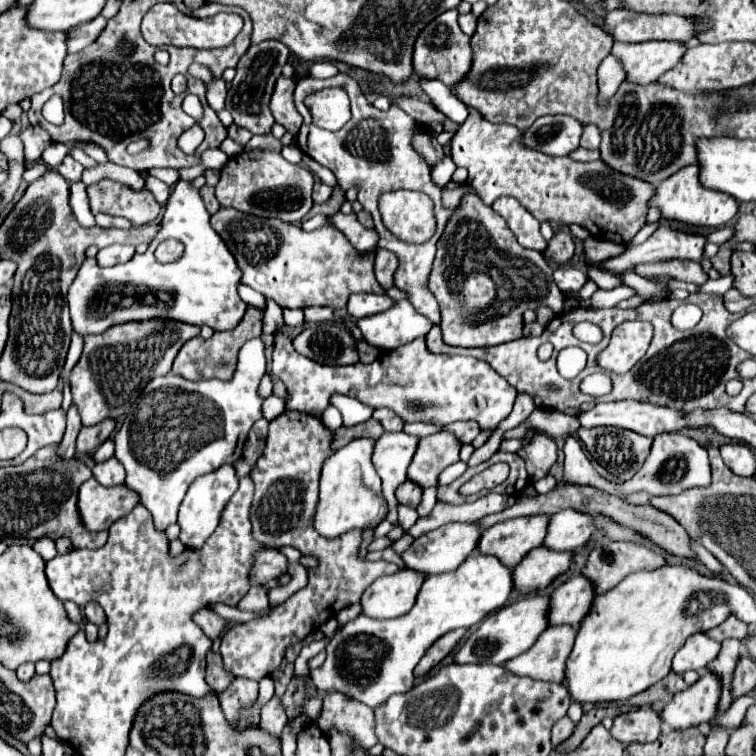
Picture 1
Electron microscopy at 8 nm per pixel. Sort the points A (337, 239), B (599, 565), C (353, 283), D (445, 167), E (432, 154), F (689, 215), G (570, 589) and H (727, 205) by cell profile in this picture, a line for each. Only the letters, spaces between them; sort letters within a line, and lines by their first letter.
A C
B
D
E
F H
G

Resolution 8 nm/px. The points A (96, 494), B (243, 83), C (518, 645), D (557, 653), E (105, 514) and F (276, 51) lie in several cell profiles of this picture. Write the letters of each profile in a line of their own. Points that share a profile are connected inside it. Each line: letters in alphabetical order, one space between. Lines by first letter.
A E
B F
C
D

